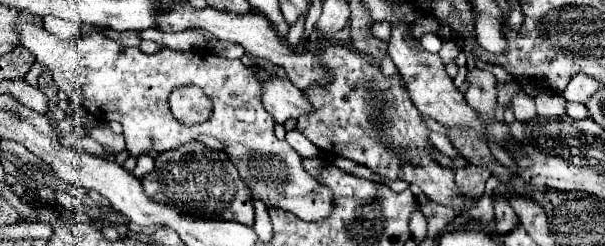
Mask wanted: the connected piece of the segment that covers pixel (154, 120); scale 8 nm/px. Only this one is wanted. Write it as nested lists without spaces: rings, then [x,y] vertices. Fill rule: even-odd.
[[[31,22],[19,24],[21,44],[35,56],[35,60],[49,64],[69,64],[81,78],[85,92],[85,108],[99,114],[103,120],[115,120],[123,126],[127,150],[131,156],[141,156],[145,150],[169,150],[197,140],[199,134],[217,136],[225,144],[229,160],[237,166],[239,176],[249,186],[251,194],[261,196],[267,206],[295,212],[299,219],[313,222],[327,218],[332,211],[332,191],[311,178],[303,166],[301,156],[273,134],[273,116],[261,102],[261,84],[241,60],[221,58],[213,52],[175,52],[163,48],[157,54],[143,54],[139,48],[123,48],[119,42],[101,32],[87,32],[81,40],[57,40]],[[195,84],[211,96],[211,118],[203,124],[185,126],[177,122],[167,106],[173,88]]]

